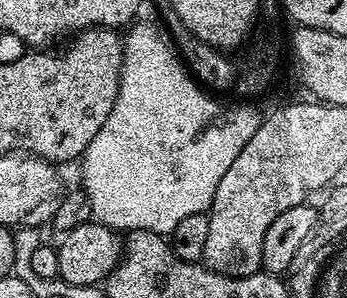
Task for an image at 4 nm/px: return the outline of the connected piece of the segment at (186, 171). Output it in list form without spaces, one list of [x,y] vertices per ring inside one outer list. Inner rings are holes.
[[[134,23],[129,26],[125,34],[124,44],[122,46],[122,74],[120,75],[120,87],[116,95],[116,103],[112,103],[112,111],[108,119],[104,119],[104,127],[96,131],[96,139],[88,143],[88,147],[82,152],[80,166],[82,165],[82,189],[86,192],[86,201],[90,204],[89,216],[97,221],[99,225],[107,225],[109,229],[115,231],[129,231],[132,229],[143,229],[169,235],[174,232],[176,223],[188,219],[188,215],[207,212],[216,195],[216,187],[220,187],[220,179],[224,179],[224,171],[232,167],[232,159],[244,151],[244,143],[256,135],[260,124],[260,116],[250,105],[221,105],[217,101],[217,96],[211,95],[203,86],[199,85],[190,75],[189,69],[186,68],[181,56],[176,52],[173,44],[164,39],[163,34],[153,29],[150,25],[138,25]]]

